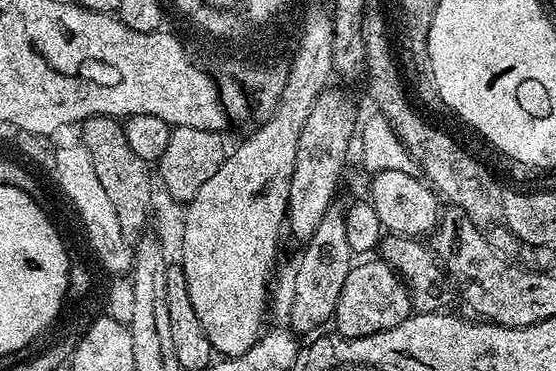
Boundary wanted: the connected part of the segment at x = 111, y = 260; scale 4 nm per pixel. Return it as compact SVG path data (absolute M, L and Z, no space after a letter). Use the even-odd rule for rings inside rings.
M74 141L67 147L58 147L54 152L54 166L52 174L58 178L62 191L74 202L78 210L78 219L86 230L86 239L92 255L102 262L106 271L111 271L111 276L122 277L134 266L134 248L124 237L120 229L120 221L116 217L116 209L112 209L112 201L108 201L108 193L100 186L96 178L96 169L92 169L92 157L88 157L86 148L81 142ZM94 250L94 253L93 253Z

